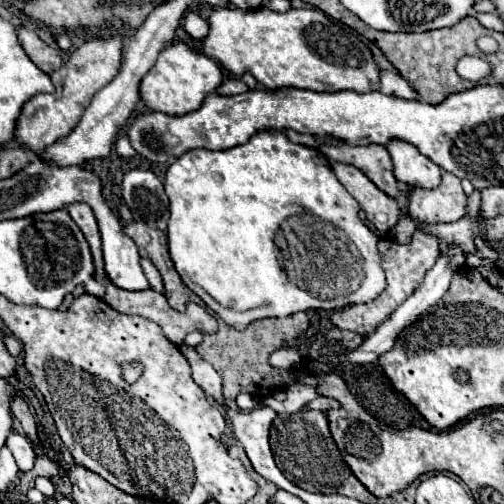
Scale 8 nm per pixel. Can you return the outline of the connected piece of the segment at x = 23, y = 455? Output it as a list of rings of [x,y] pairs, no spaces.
[[[11,431],[9,437],[7,437],[7,447],[11,449],[17,465],[21,471],[29,471],[33,469],[33,461],[35,461],[35,453],[31,449],[31,443],[25,435],[17,433],[17,431]]]

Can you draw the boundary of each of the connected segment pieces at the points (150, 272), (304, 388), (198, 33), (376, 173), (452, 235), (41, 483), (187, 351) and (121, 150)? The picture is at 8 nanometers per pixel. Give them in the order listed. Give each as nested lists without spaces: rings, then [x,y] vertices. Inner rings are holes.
[[[141,259],[141,267],[143,267],[143,271],[145,271],[145,277],[147,277],[149,285],[151,285],[155,291],[163,293],[163,291],[165,291],[165,287],[163,287],[163,279],[161,279],[159,271],[155,269],[155,265],[153,265],[149,259]]]
[[[294,384],[286,389],[287,399],[285,401],[277,401],[273,397],[267,397],[263,403],[273,407],[277,413],[295,413],[299,411],[305,403],[313,401],[319,397],[319,387],[317,385],[300,385]]]
[[[191,11],[185,15],[183,29],[185,29],[193,39],[199,39],[199,41],[203,41],[203,39],[207,37],[207,33],[209,33],[207,21],[203,21],[199,15],[195,15],[195,13],[191,13]]]
[[[341,143],[337,147],[331,145],[321,145],[319,147],[325,157],[333,163],[333,161],[341,161],[341,163],[349,163],[357,169],[361,169],[385,195],[389,197],[397,197],[399,195],[399,187],[397,187],[397,179],[393,175],[393,165],[391,165],[391,157],[387,153],[387,149],[383,145],[347,145]]]
[[[463,217],[455,223],[437,223],[437,225],[421,225],[421,229],[431,231],[443,243],[457,243],[463,247],[465,253],[473,251],[473,223],[469,217]]]
[[[37,477],[37,479],[35,479],[35,487],[37,487],[45,497],[57,497],[57,495],[59,495],[55,483],[53,483],[51,479],[47,479],[47,477]]]
[[[183,343],[179,349],[181,349],[181,353],[185,355],[185,359],[189,361],[191,369],[193,369],[193,379],[195,379],[195,383],[201,385],[209,395],[219,397],[219,399],[223,401],[219,389],[213,389],[213,385],[219,385],[219,387],[221,387],[221,377],[217,375],[217,371],[215,371],[205,359],[201,359],[199,353],[197,353],[191,345],[185,345],[185,343]]]
[[[119,137],[119,139],[117,139],[115,151],[117,151],[119,157],[133,157],[133,155],[135,155],[135,149],[129,145],[129,139],[127,139],[127,137]]]

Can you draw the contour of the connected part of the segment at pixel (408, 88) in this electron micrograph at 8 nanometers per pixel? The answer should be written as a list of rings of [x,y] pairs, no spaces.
[[[381,71],[381,93],[389,93],[401,99],[417,99],[417,91],[413,89],[413,85],[409,81],[405,81],[401,75],[389,73],[389,71]]]

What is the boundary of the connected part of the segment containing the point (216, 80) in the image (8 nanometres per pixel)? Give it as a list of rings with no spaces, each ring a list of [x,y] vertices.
[[[177,41],[159,53],[155,65],[143,77],[141,99],[153,111],[163,111],[169,115],[185,115],[197,111],[203,105],[205,97],[213,93],[221,85],[221,81],[223,73],[215,59],[193,51],[187,43]]]

